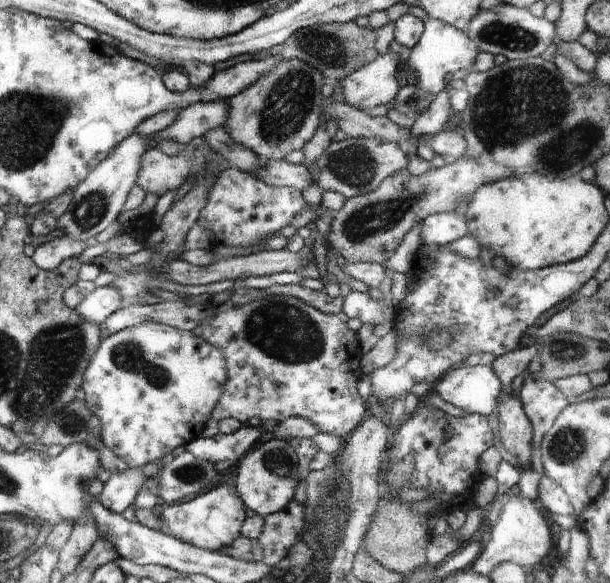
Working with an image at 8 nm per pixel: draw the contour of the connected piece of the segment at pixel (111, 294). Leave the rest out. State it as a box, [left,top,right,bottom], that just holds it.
[76,285,121,324]

